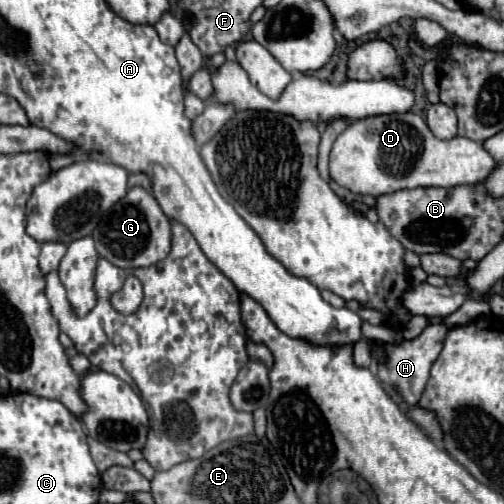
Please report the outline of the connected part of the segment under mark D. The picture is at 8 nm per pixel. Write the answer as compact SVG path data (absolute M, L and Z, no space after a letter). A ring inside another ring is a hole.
M409 111L409 113L393 113L393 115L377 115L353 121L333 143L331 155L329 155L329 175L331 179L351 189L353 193L365 193L365 195L385 195L395 193L399 189L415 189L415 187L455 187L455 185L477 185L481 183L491 169L495 167L495 159L483 149L481 143L471 141L467 137L453 137L449 141L437 139L427 123L421 119L421 115Z

